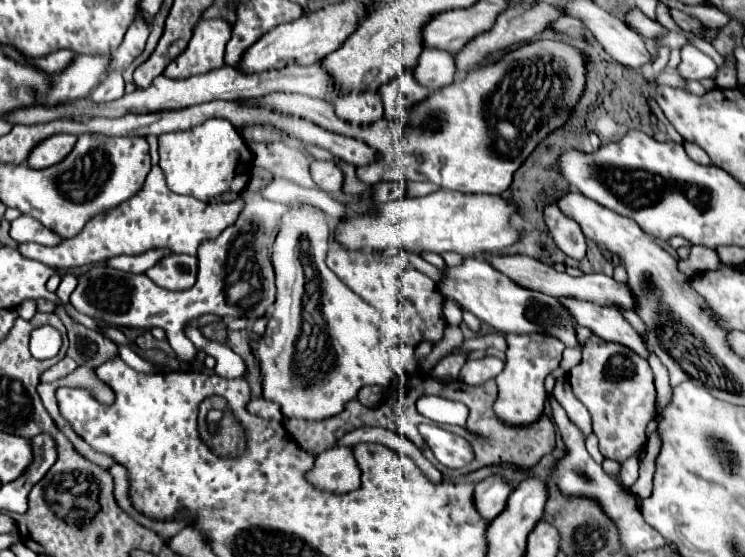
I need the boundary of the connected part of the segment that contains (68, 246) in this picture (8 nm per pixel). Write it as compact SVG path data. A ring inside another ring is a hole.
M152 166L148 172L140 192L128 198L124 204L114 210L92 218L84 230L72 240L64 240L58 246L40 246L40 244L20 244L18 250L24 258L38 260L52 268L80 268L88 264L96 264L100 260L108 260L112 256L128 254L138 256L148 250L166 248L174 254L190 254L196 256L198 246L204 240L214 240L224 232L224 228L236 222L236 216L244 210L244 198L238 196L236 202L200 202L190 196L180 196L166 186L164 172L160 166ZM194 240L194 242L192 242Z

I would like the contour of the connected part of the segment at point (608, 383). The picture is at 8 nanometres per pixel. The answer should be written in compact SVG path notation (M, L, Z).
M592 336L584 346L580 364L570 368L566 380L570 382L574 396L592 416L592 428L604 458L624 462L646 446L646 426L656 414L656 390L652 368L644 358L622 344Z

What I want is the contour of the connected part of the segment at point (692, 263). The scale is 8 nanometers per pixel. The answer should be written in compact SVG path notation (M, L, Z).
M692 246L690 256L686 260L678 260L678 266L682 272L686 272L686 276L696 276L704 270L716 268L718 264L720 264L720 258L716 250L706 246Z

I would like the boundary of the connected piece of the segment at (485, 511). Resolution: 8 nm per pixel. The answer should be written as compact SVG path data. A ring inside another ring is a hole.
M486 478L484 482L476 484L474 488L474 504L476 504L476 512L480 512L480 516L484 516L484 520L494 520L508 502L512 488L500 480L500 478Z

